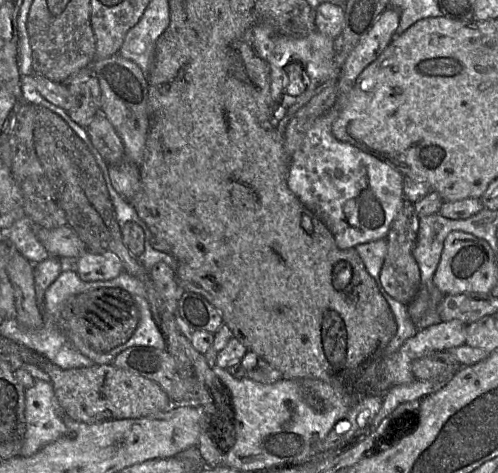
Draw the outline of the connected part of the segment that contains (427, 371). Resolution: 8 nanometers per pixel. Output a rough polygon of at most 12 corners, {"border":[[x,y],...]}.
{"border":[[449,351],[412,364],[415,379],[430,380],[462,366]]}

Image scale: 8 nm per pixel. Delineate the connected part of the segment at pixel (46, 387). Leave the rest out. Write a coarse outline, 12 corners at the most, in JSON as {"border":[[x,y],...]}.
{"border":[[50,382],[25,389],[26,432],[20,456],[67,434]]}

